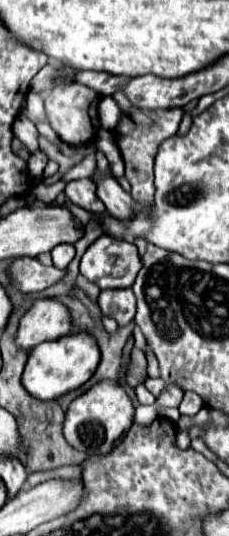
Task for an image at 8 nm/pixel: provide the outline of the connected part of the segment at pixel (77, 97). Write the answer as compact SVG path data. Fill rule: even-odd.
M66 82L66 84L54 86L46 98L46 112L48 112L50 126L54 128L58 138L64 140L66 144L72 144L72 146L92 142L90 124L94 128L94 134L100 126L98 124L98 102L100 102L100 94L80 82Z

